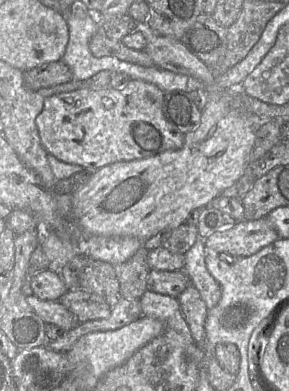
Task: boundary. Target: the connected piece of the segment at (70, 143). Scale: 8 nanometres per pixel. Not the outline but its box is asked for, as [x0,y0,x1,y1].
[35,79,185,172]

